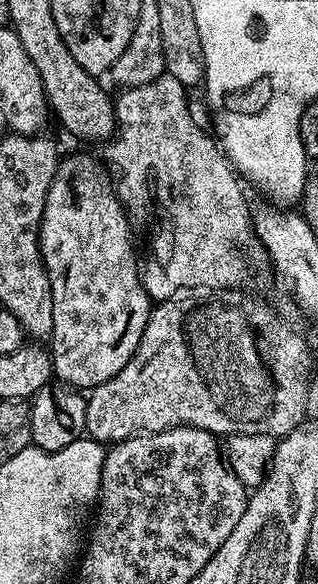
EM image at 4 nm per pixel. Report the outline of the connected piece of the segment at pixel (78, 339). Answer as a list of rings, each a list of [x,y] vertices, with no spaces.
[[[82,153],[59,160],[40,223],[40,255],[52,287],[52,335],[48,348],[54,365],[53,376],[61,384],[79,391],[92,390],[112,379],[132,359],[152,308],[150,296],[142,290],[139,262],[134,262],[130,221],[122,210],[124,202],[116,192],[111,174],[99,158],[98,161]]]

